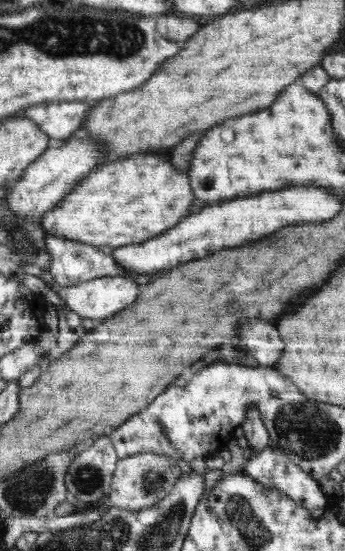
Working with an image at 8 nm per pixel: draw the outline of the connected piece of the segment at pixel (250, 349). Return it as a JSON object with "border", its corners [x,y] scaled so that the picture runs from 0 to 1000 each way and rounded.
{"border":[[[704,583],[693,615],[719,652],[748,664],[788,666],[820,637],[814,608],[780,583]]]}

